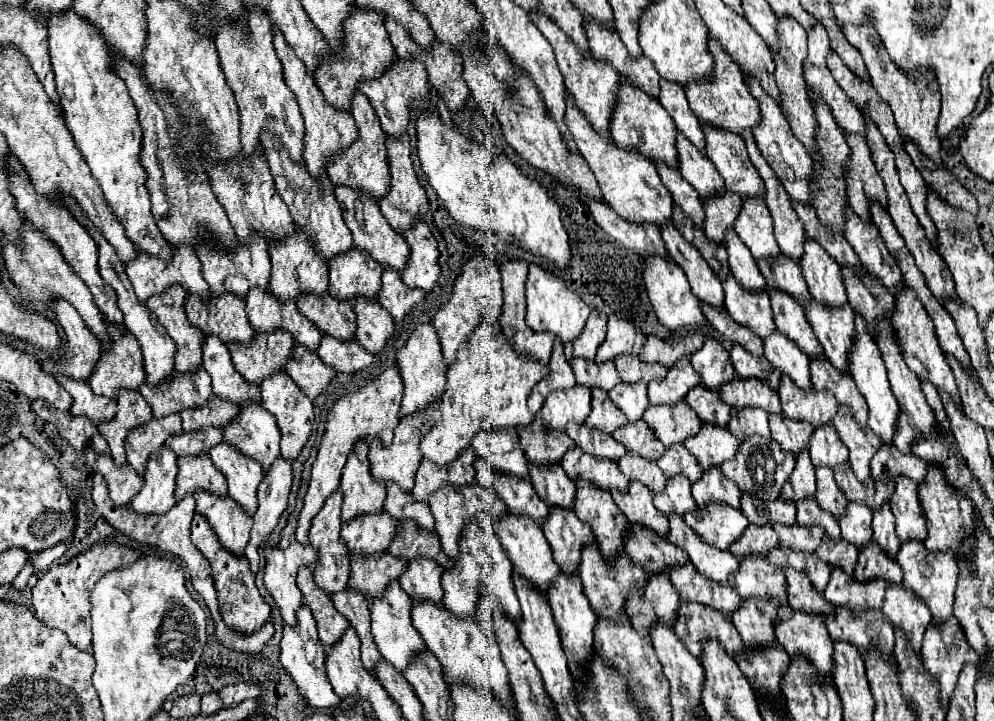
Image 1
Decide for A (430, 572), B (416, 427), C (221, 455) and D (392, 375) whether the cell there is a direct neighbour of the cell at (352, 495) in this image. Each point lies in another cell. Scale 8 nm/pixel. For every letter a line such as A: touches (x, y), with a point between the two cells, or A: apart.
A: apart
B: touches (369, 466)
C: apart
D: touches (347, 456)

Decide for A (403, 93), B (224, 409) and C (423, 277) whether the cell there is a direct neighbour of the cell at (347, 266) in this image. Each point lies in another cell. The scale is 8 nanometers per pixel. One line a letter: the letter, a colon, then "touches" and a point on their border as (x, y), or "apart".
A: apart
B: apart
C: apart

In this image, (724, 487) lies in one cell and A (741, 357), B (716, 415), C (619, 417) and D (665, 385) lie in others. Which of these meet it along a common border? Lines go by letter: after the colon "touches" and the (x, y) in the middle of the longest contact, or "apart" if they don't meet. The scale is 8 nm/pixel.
A: apart
B: apart
C: apart
D: apart

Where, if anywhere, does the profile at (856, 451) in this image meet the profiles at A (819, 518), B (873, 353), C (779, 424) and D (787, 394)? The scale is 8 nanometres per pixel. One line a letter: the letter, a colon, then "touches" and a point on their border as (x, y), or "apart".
A: apart
B: touches (875, 433)
C: apart
D: touches (834, 413)

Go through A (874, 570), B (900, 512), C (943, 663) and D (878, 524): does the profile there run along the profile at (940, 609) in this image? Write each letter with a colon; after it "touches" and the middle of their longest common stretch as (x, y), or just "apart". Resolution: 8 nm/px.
A: touches (901, 569)
B: touches (913, 538)
C: touches (943, 620)
D: touches (898, 548)

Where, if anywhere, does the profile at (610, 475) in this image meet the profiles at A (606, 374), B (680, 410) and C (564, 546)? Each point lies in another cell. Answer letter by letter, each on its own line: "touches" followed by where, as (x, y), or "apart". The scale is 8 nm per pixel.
A: apart
B: apart
C: apart

